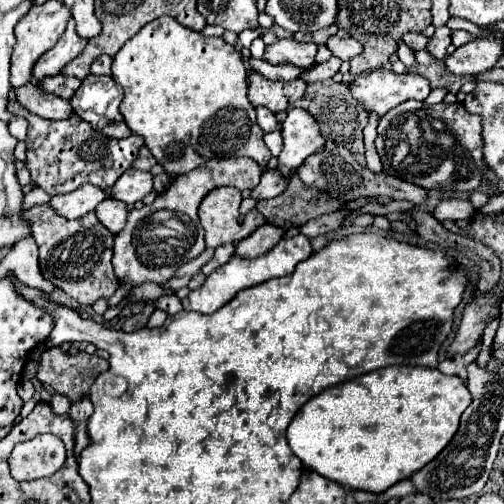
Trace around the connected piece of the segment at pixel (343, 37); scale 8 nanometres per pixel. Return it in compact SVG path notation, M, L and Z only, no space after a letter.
M338 30L328 42L326 42L326 48L340 60L350 60L354 58L356 54L362 52L362 46L360 42L356 42L346 30Z

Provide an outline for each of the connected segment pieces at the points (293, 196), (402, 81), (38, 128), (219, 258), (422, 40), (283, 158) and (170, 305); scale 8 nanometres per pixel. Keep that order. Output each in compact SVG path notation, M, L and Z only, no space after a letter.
M294 174L280 196L260 200L256 210L262 212L270 224L288 230L292 226L302 226L312 218L330 214L338 210L342 204L344 202L332 200L328 198L328 194L316 188L306 188L302 180Z
M380 68L358 76L348 90L358 104L362 104L362 108L382 116L410 98L426 100L430 94L430 84L420 74L396 74L392 70Z
M10 102L8 110L28 120L28 136L26 136L28 170L32 174L32 180L40 188L44 188L50 196L72 192L82 184L94 184L102 190L112 188L112 184L120 178L120 174L132 166L132 162L138 156L138 150L144 144L144 138L134 134L124 140L106 138L76 114L72 114L66 120L44 120L30 114L26 108L20 106L20 102Z
M222 244L222 246L218 246L216 252L214 252L214 256L212 256L212 260L202 268L202 272L208 276L212 270L216 270L224 262L228 262L232 254L234 254L234 244Z
M407 32L402 39L414 51L423 50L428 43L428 38L422 33L417 32Z
M292 108L282 122L284 148L278 156L278 170L282 176L298 170L304 160L324 148L318 122L304 108Z
M163 295L154 301L154 305L166 311L169 317L183 310L181 300L175 295Z

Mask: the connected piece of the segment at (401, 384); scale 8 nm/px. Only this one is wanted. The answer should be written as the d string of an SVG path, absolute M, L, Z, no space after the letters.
M394 364L362 374L314 396L290 422L286 438L304 468L336 480L342 486L380 494L392 484L410 478L416 470L438 456L456 434L460 416L468 406L470 392L458 376L442 374L436 368Z

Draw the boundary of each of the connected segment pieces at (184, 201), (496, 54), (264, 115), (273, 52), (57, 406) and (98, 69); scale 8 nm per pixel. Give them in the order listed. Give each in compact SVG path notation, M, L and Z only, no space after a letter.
M244 156L222 158L222 160L216 158L200 168L194 168L188 174L176 176L170 188L158 194L150 206L130 210L128 224L118 236L114 236L114 256L112 256L116 278L120 280L120 284L128 286L128 296L124 296L122 302L128 302L130 294L140 284L154 282L158 286L166 286L182 264L202 254L206 244L204 244L204 230L198 220L198 206L208 192L220 186L252 190L254 186L258 186L260 176L262 166L258 166L258 162L254 162L252 158Z
M476 38L456 48L454 54L444 58L446 72L458 76L476 76L490 70L502 56L502 42L492 38Z
M258 106L256 112L258 112L258 124L260 124L260 128L262 128L264 132L274 132L274 130L280 126L278 120L276 120L276 114L272 114L268 108Z
M276 40L272 46L266 46L264 60L270 64L292 64L298 68L310 68L316 64L316 50L314 42L296 42L296 40Z
M54 394L52 396L52 410L54 410L54 414L66 414L68 412L68 408L70 408L70 400L68 398L64 398L62 394Z
M100 56L100 58L96 58L92 62L90 72L92 74L106 74L106 76L110 76L112 74L110 68L112 68L112 56Z

